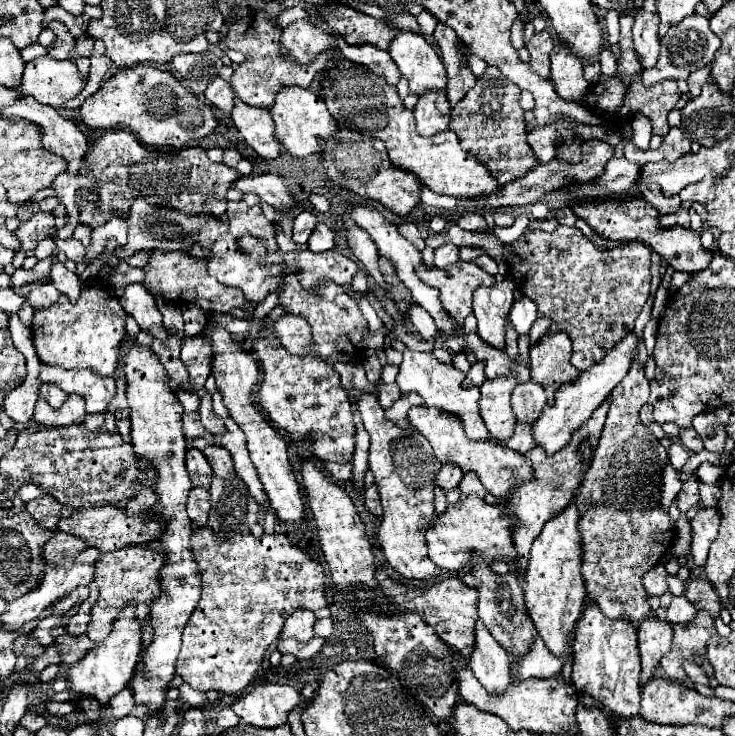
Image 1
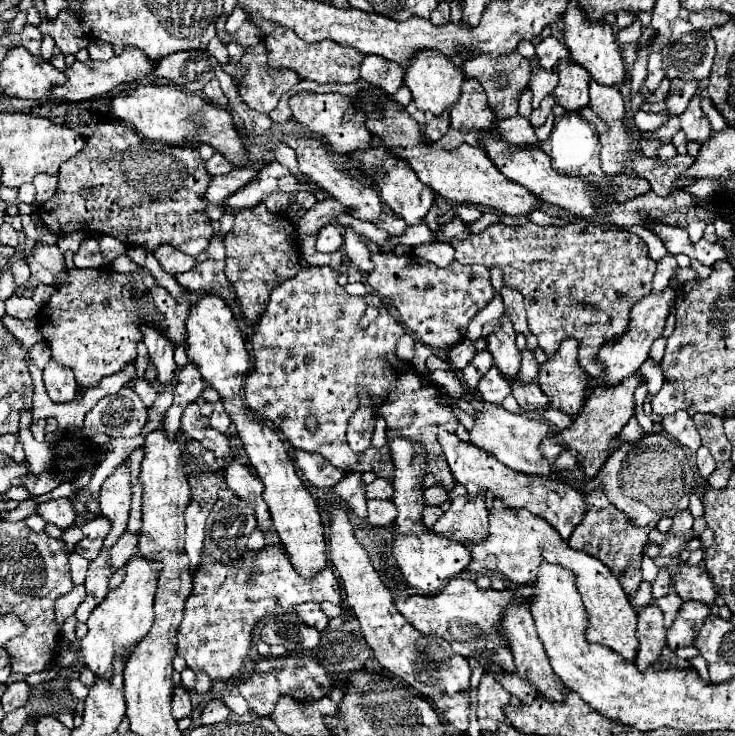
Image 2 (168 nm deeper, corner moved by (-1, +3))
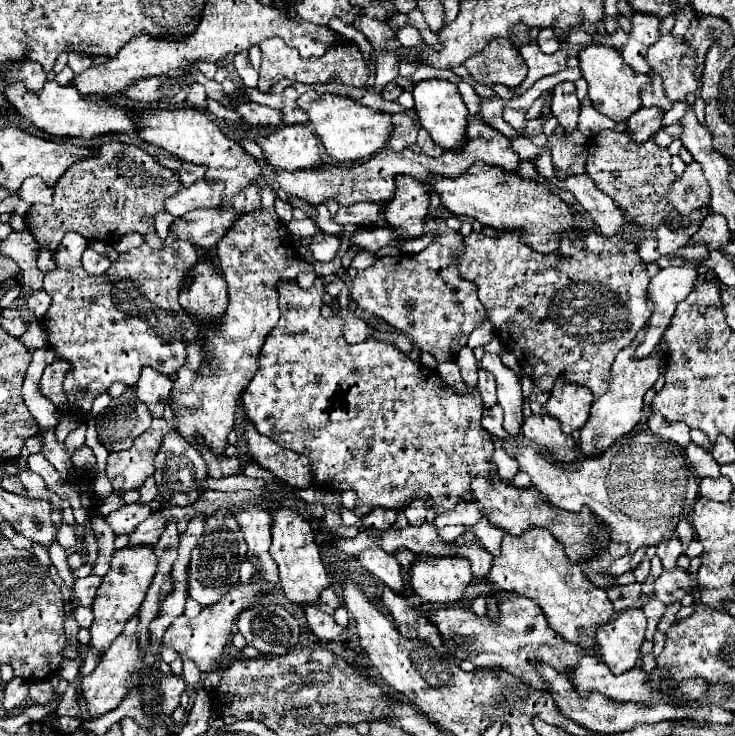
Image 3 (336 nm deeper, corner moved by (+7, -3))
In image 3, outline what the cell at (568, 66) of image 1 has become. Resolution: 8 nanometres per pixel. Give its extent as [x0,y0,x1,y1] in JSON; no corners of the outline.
[551,81,579,135]

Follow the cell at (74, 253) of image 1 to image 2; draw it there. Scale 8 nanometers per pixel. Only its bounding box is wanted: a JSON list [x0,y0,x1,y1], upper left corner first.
[73,237,105,267]

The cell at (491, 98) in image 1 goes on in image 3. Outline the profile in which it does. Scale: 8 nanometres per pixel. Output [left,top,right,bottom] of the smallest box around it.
[463,39,527,87]

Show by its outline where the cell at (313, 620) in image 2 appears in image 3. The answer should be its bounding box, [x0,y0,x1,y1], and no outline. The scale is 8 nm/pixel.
[305,605,343,641]

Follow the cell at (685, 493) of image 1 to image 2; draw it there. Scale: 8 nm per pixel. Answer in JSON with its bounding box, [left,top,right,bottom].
[669,509,693,535]

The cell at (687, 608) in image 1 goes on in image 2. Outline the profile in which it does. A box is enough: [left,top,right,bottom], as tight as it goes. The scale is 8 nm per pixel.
[657,593,683,627]

